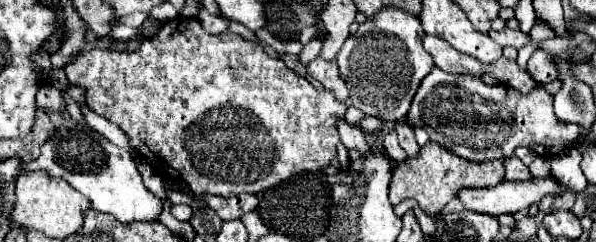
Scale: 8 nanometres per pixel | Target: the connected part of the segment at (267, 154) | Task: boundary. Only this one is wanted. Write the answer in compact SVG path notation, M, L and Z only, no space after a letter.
M174 18L174 20L166 22L156 36L146 38L140 44L140 48L134 52L98 50L98 48L80 52L64 68L64 72L66 72L66 78L70 80L70 84L80 84L86 88L88 106L96 114L100 114L108 122L120 126L130 136L130 144L140 156L144 156L164 176L186 180L194 194L214 194L214 196L236 196L236 194L244 194L244 192L256 194L260 190L268 190L268 188L284 182L284 178L288 178L290 174L300 174L306 170L324 170L336 158L336 144L340 142L336 122L342 120L348 110L346 102L340 102L338 98L334 98L334 92L314 88L304 76L290 70L280 58L268 56L256 42L248 42L234 32L222 32L218 36L212 36L212 34L204 32L200 22L194 18Z

